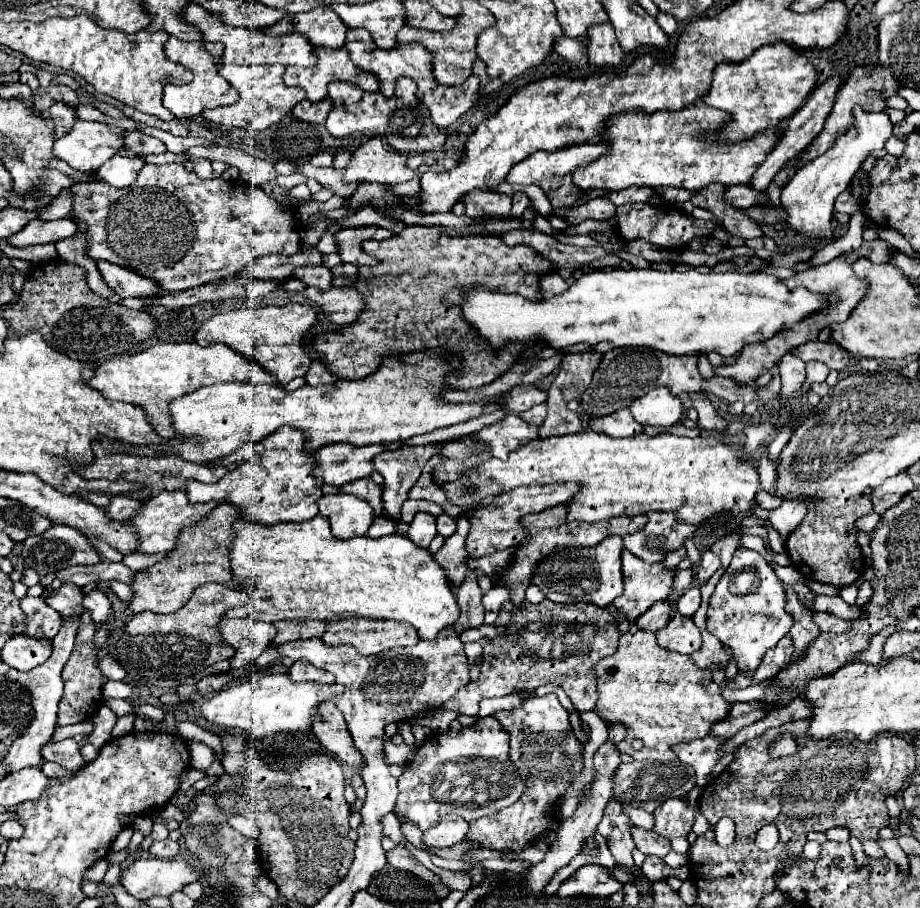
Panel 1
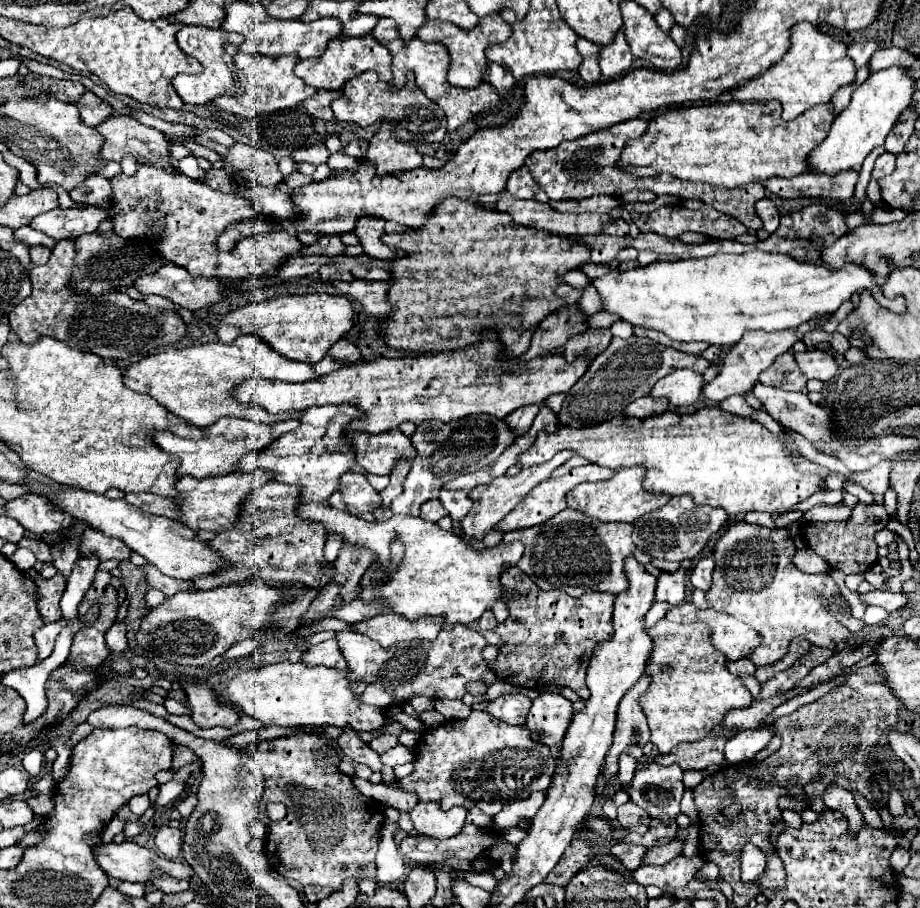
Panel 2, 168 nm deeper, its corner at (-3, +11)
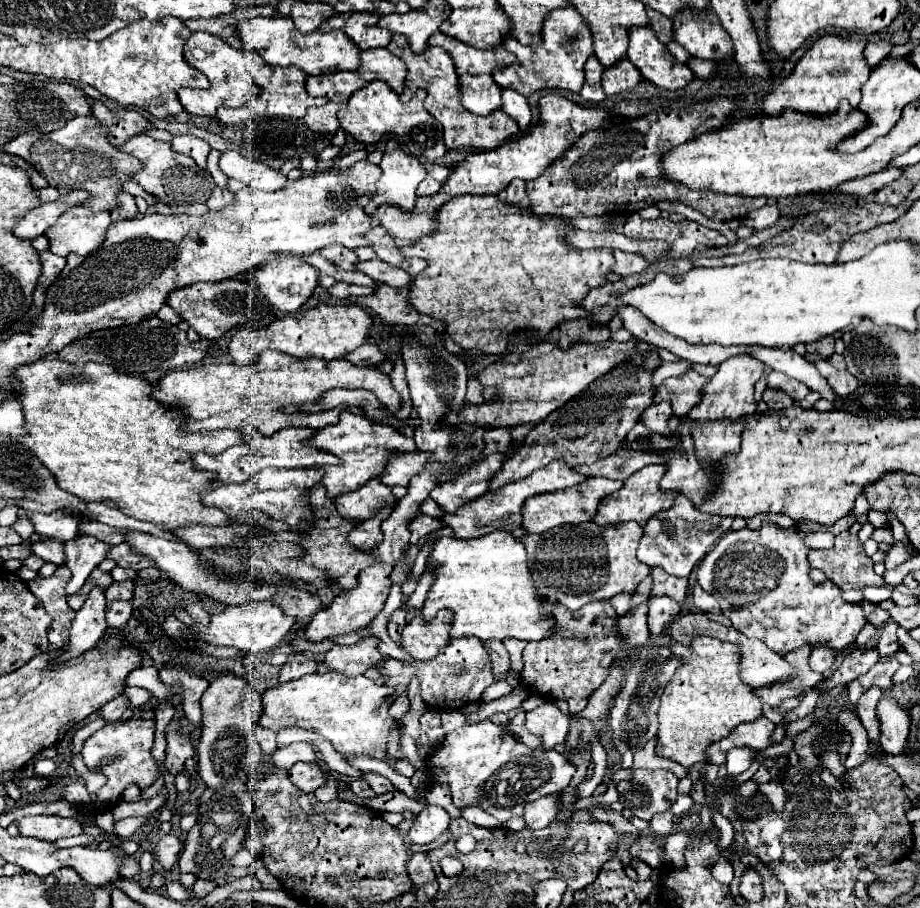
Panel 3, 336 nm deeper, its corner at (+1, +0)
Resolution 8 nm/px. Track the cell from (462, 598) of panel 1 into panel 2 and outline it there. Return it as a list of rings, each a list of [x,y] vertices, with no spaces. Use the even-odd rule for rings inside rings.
[[[486,609],[486,611],[484,611],[484,615],[482,615],[478,621],[468,623],[468,627],[470,627],[470,629],[474,629],[474,631],[478,631],[478,633],[482,633],[482,631],[494,631],[494,629],[496,629],[496,625],[498,625],[498,621],[494,619],[494,615],[492,615],[492,611],[490,611],[490,609]]]

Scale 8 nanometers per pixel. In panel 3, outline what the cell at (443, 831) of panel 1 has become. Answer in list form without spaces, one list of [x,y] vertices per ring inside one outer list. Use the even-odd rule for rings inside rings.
[[[426,806],[416,816],[416,822],[410,828],[408,838],[414,844],[426,846],[426,844],[434,842],[444,830],[448,830],[448,824],[450,824],[450,816],[448,816],[448,812],[444,808],[440,808],[440,806]]]

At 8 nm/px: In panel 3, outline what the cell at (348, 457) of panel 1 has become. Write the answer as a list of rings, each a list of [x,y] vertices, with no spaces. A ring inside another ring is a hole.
[[[422,454],[420,456],[396,456],[396,460],[392,460],[392,464],[388,464],[382,482],[388,486],[408,486],[410,478],[418,472],[422,472],[424,462],[430,458],[430,454]]]

